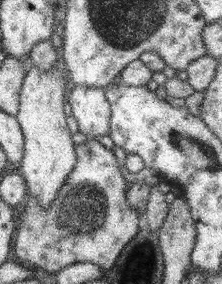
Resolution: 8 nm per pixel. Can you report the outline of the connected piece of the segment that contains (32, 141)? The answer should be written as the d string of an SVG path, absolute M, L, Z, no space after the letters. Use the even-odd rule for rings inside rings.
M60 60L60 65L56 70L52 70L52 72L40 72L40 70L32 67L25 73L20 91L20 106L18 107L16 120L18 120L25 138L25 149L20 162L20 173L26 181L28 191L38 200L42 210L48 210L52 206L52 202L56 200L58 190L66 184L66 178L70 176L70 172L72 172L77 161L75 144L72 142L72 134L68 129L68 124L66 124L68 116L64 113L66 82L67 73Z

